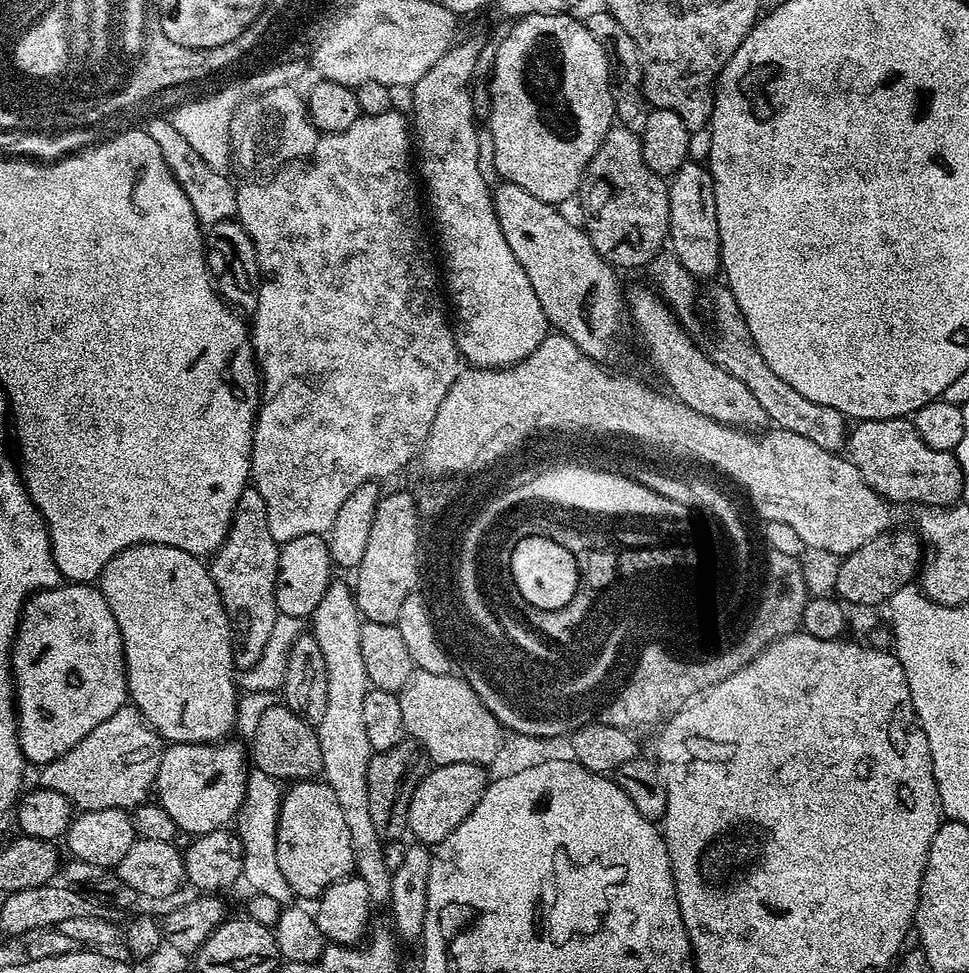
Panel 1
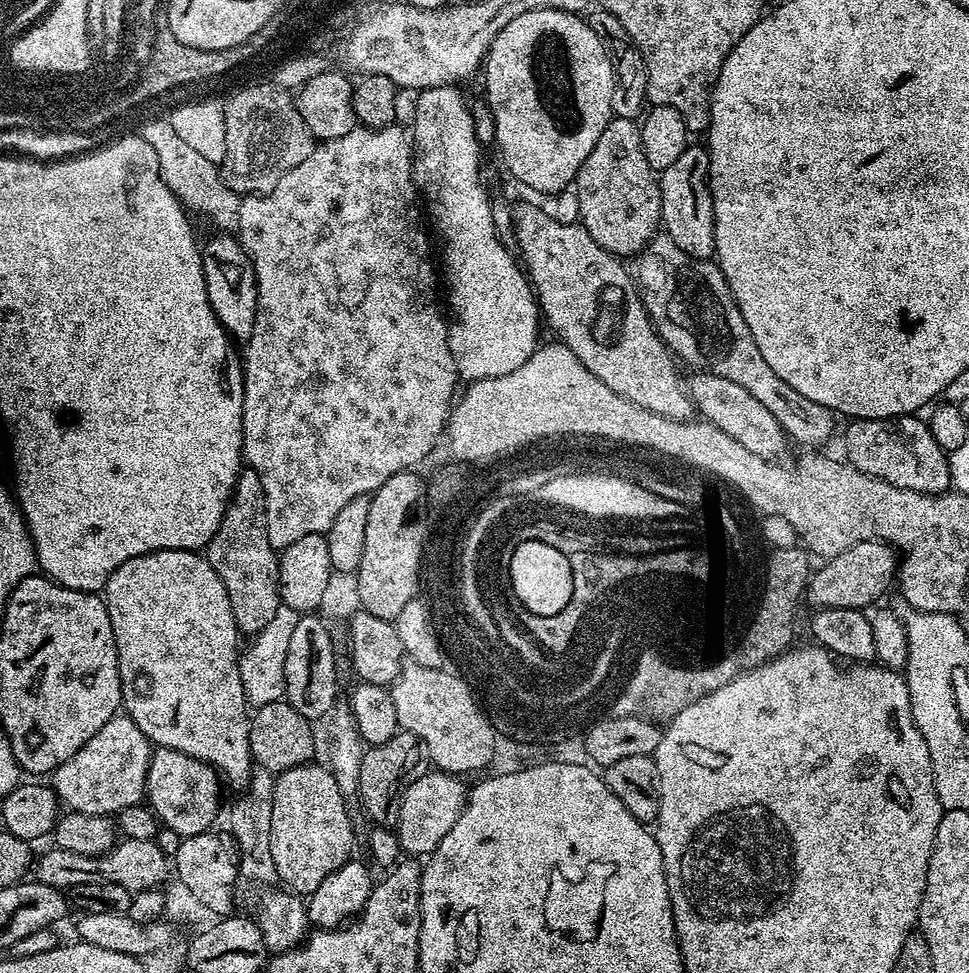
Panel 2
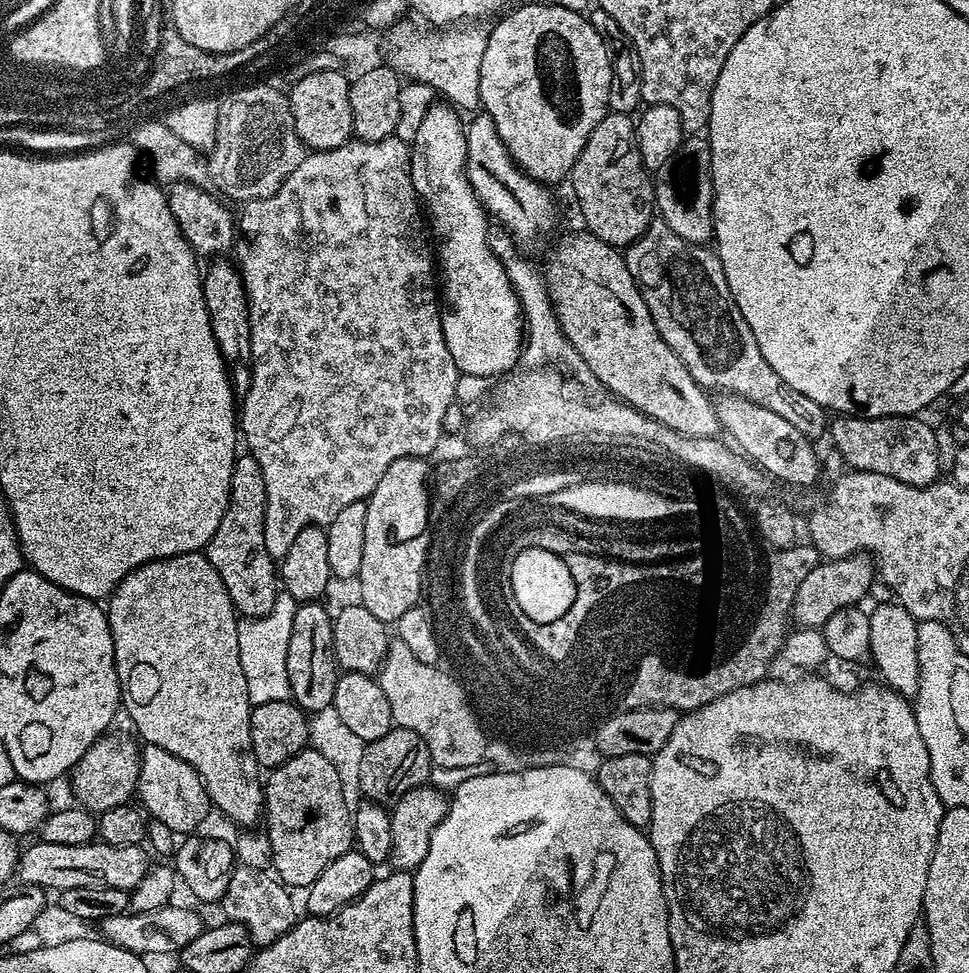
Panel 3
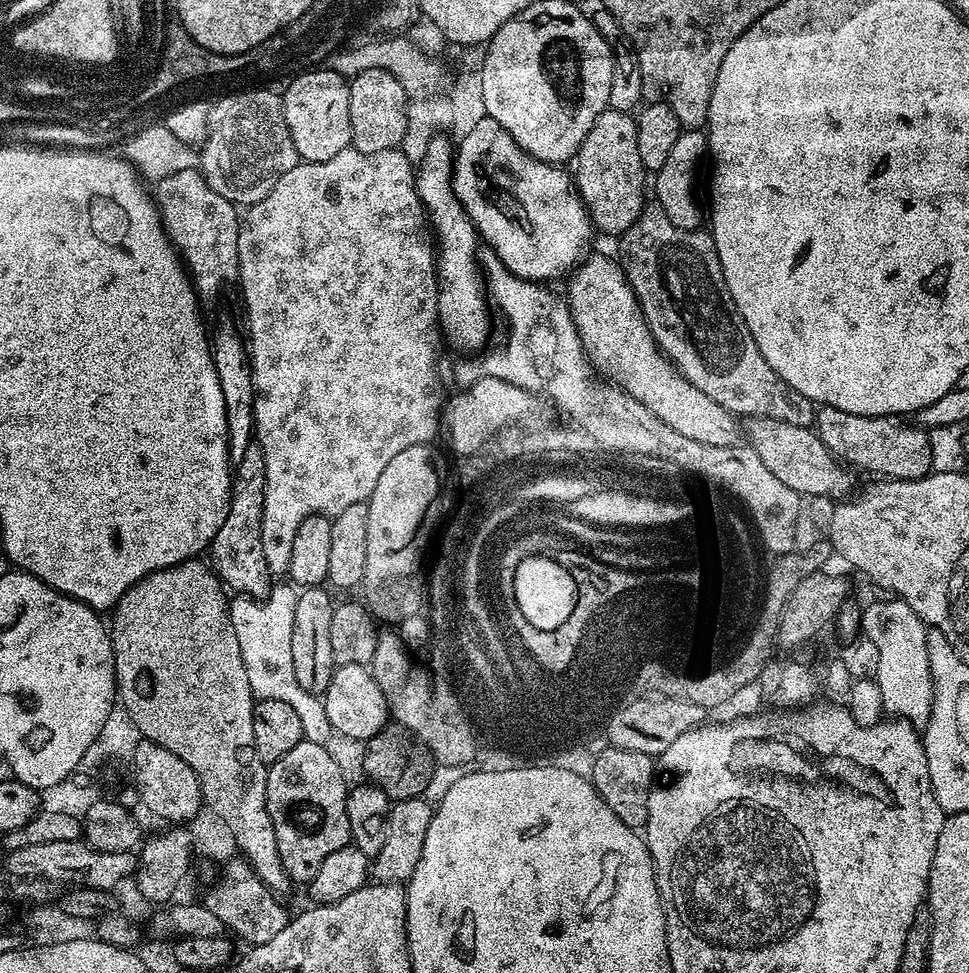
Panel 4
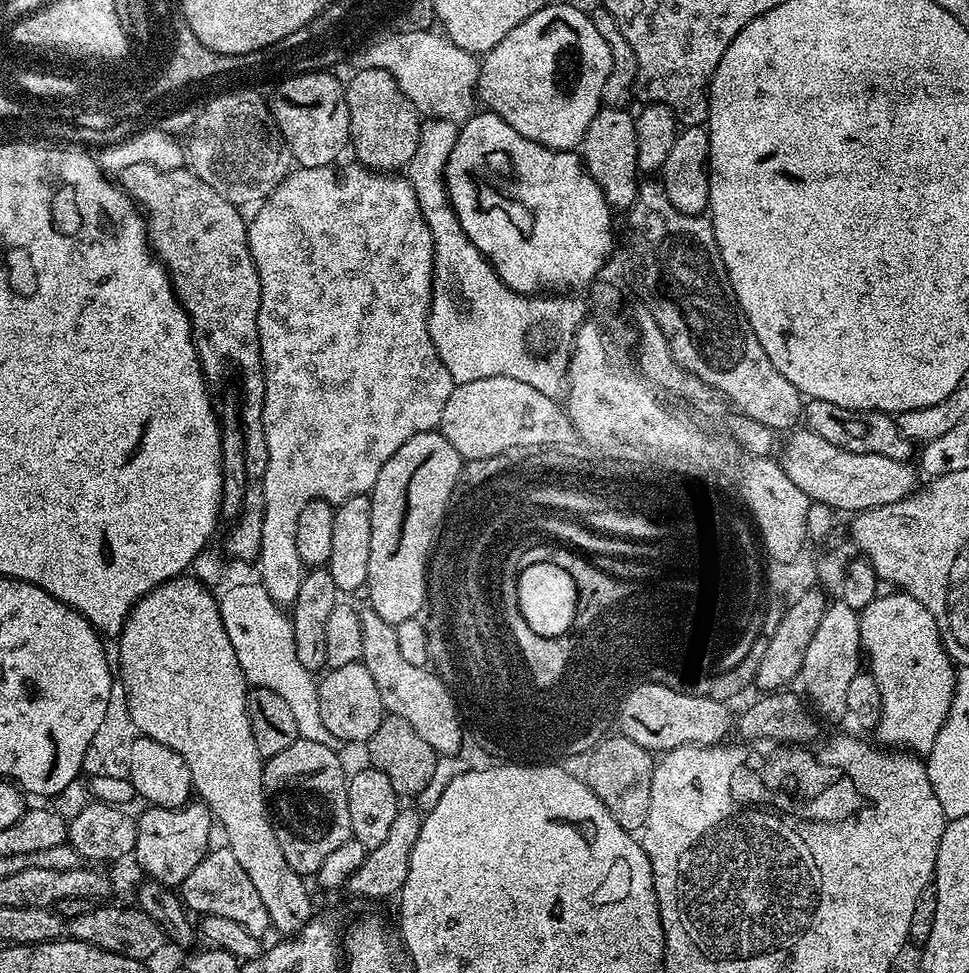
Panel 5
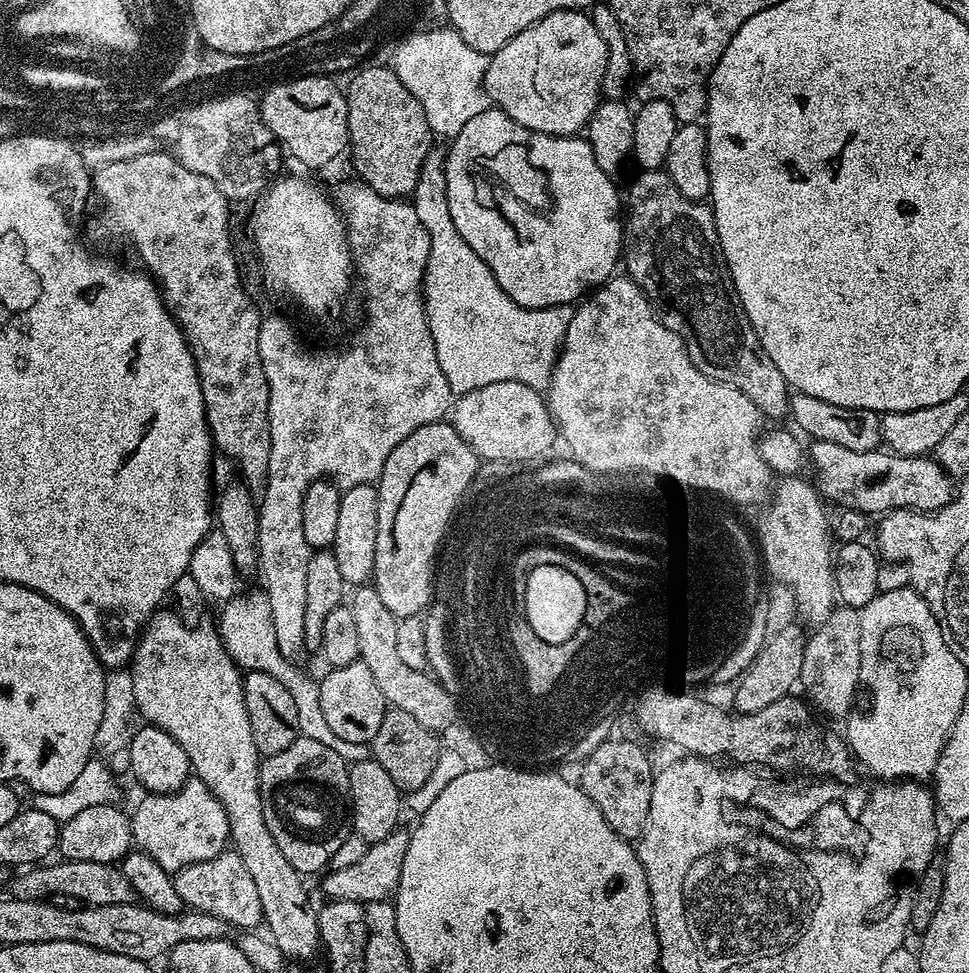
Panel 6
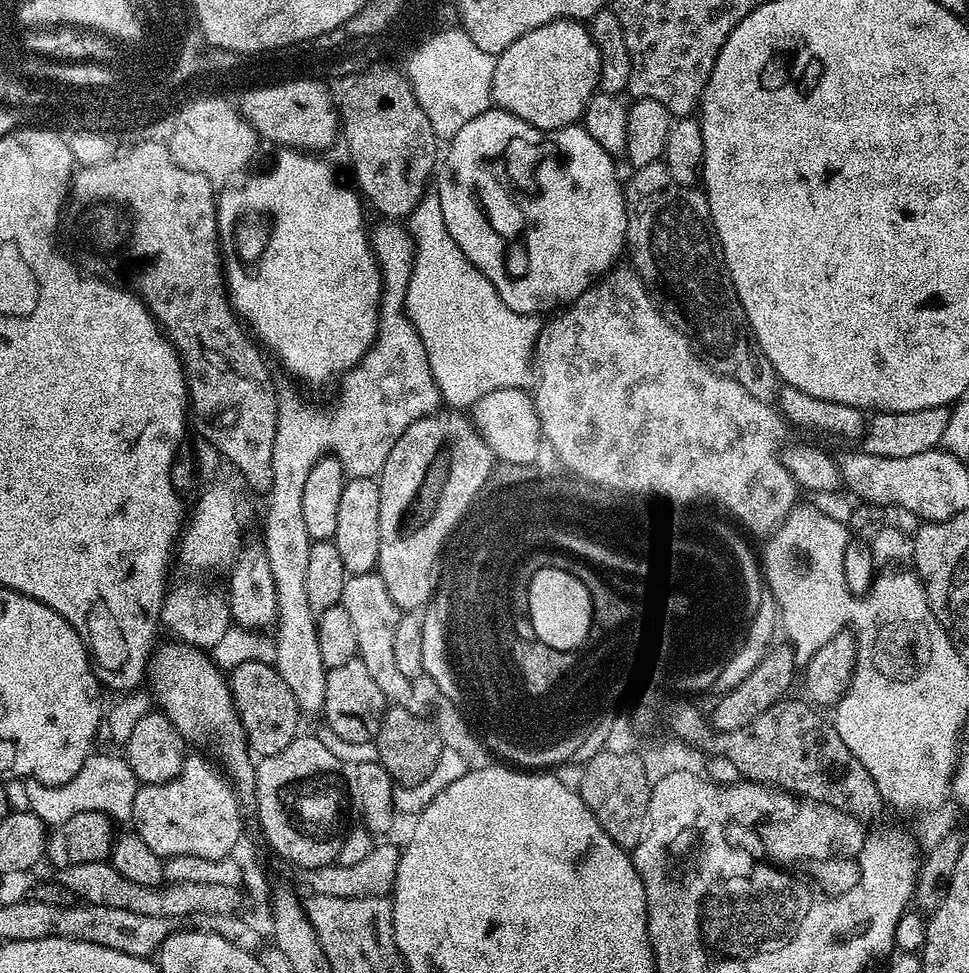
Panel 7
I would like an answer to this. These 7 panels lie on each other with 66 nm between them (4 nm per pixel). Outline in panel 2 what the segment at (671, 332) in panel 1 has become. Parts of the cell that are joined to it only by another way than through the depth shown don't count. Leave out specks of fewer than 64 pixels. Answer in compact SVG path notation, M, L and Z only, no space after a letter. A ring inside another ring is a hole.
M696 370L691 375L692 377L687 377L686 380L688 394L692 398L695 411L707 423L722 430L722 434L730 434L730 438L734 438L734 442L746 446L746 450L750 450L750 454L758 454L758 458L773 462L781 459L780 455L790 447L788 435L782 430L778 418L774 418L774 414L770 414L770 410L766 410L766 406L762 406L762 402L758 402L758 398L754 398L754 394L750 394L750 390L742 390L742 386L738 386L738 382L730 382L730 378L718 378L716 374L707 370Z

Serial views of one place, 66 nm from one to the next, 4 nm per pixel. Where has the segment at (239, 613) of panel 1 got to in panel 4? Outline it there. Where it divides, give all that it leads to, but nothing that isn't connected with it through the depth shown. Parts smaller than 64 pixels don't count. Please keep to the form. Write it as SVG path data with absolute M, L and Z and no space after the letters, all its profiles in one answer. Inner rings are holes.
M254 442L246 450L246 454L242 454L242 462L235 465L226 522L218 526L218 534L214 534L210 545L210 564L216 575L233 593L252 596L255 600L263 600L274 586L274 577L266 566L266 553L262 550L262 506L265 486L266 458L260 445Z

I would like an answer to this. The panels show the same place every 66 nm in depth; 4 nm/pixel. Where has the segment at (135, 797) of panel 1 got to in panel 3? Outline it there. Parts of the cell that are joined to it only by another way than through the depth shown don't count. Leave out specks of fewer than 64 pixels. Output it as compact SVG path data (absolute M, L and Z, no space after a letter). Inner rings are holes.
M95 740L73 766L71 775L76 776L76 796L79 807L87 808L93 814L114 810L114 806L128 804L137 795L138 774L140 773L140 748L137 741ZM136 743L136 744L135 744Z

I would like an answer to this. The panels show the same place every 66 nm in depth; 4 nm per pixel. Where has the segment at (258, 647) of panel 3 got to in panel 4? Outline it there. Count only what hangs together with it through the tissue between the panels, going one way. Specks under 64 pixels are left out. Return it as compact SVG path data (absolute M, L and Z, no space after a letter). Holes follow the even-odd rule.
M280 583L273 586L263 600L237 595L229 603L230 622L234 626L234 634L238 634L238 650L242 650L242 666L246 666L246 678L250 678L250 690L256 700L286 702L302 721L304 739L325 745L333 731L330 718L326 718L323 699L304 690L294 674L291 638L298 592L291 583Z

